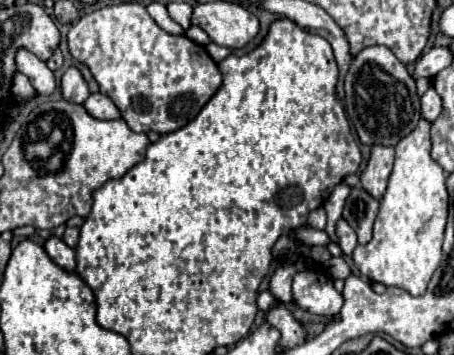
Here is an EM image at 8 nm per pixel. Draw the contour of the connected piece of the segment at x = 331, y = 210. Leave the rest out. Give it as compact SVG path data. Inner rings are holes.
M338 184L334 188L334 192L330 194L330 198L324 202L324 208L326 208L326 214L328 214L328 224L326 224L326 234L330 236L332 242L338 244L338 234L336 234L336 222L340 220L340 214L342 214L342 208L344 208L344 200L348 196L350 188L346 184Z

